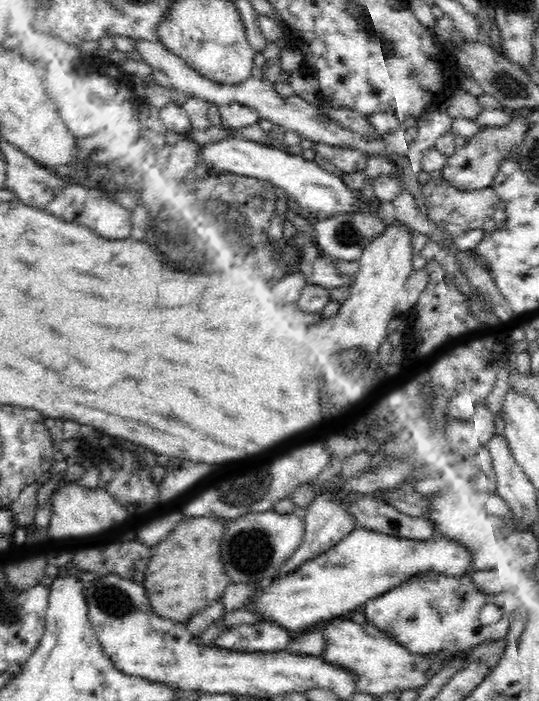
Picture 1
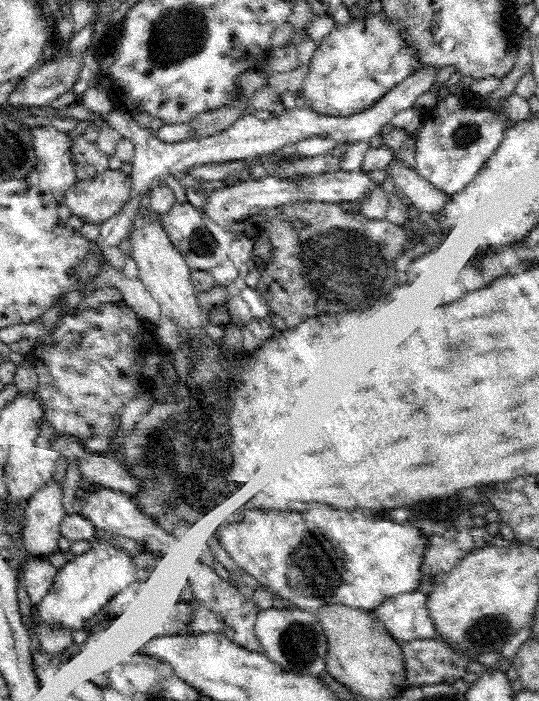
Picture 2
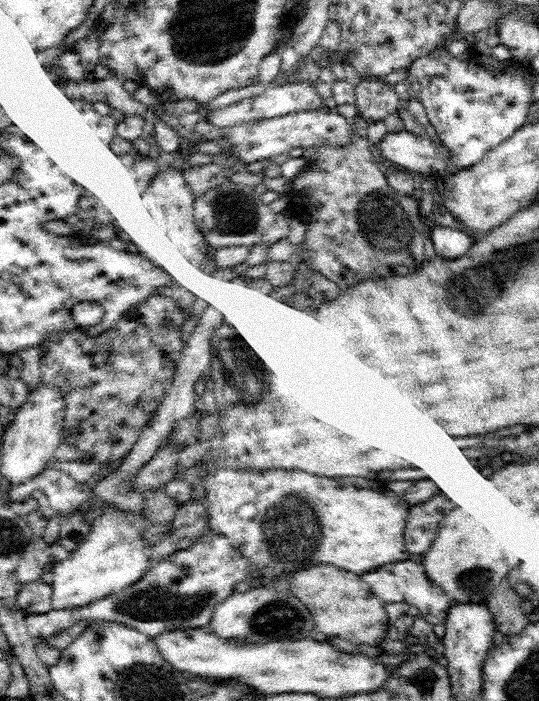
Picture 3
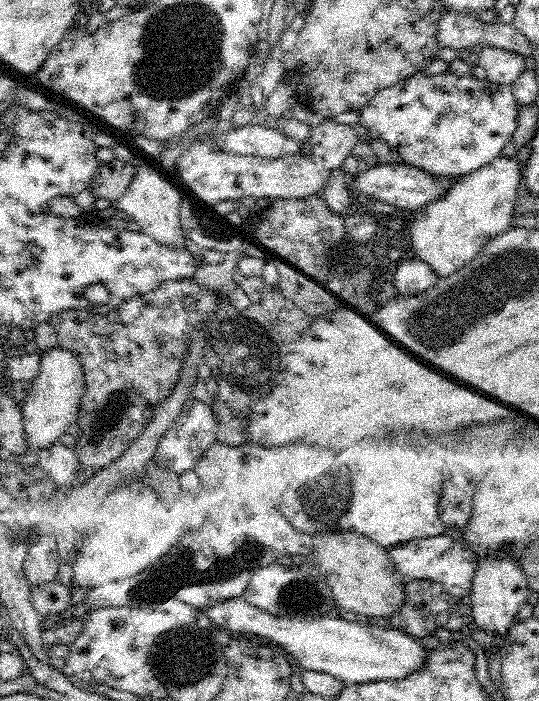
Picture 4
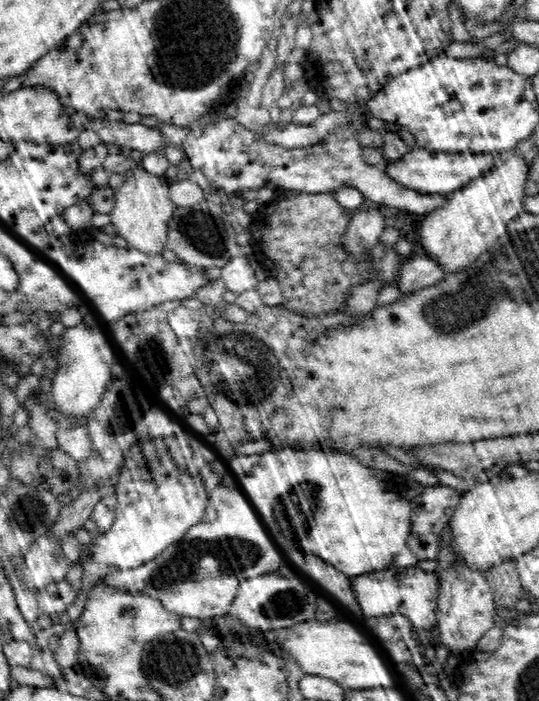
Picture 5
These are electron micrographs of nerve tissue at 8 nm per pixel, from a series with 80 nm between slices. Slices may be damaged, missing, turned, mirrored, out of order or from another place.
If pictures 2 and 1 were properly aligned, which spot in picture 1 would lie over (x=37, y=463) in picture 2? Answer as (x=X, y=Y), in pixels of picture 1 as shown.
(x=523, y=442)

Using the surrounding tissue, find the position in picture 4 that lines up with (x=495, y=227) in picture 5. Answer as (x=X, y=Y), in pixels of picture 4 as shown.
(x=478, y=244)

